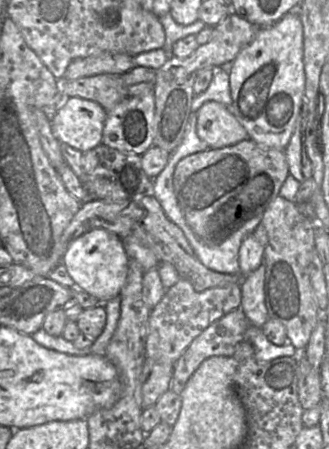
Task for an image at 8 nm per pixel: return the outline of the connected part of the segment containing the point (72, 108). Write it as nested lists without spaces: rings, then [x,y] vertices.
[[[65,97],[51,120],[52,134],[60,143],[85,153],[102,143],[106,116],[95,101]]]

